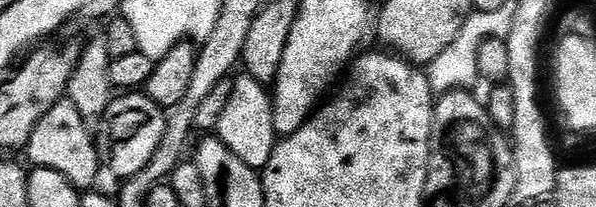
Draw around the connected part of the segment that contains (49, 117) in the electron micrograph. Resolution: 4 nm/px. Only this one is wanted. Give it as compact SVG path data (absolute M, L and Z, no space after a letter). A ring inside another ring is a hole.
M68 98L51 106L51 110L39 118L39 126L31 130L27 155L33 168L55 170L79 190L92 189L96 185L93 183L97 180L97 171L102 171L103 168L101 157L97 154L94 133L90 125L83 122L79 110L75 110Z

